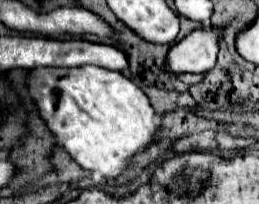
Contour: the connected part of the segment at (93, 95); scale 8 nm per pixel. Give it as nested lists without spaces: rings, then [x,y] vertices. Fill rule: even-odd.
[[[97,65],[87,67],[35,67],[27,73],[27,87],[33,93],[33,103],[37,107],[39,117],[45,121],[49,131],[57,139],[57,147],[65,149],[73,161],[77,161],[83,169],[99,171],[103,177],[117,177],[131,163],[131,157],[143,153],[145,147],[155,139],[157,127],[153,123],[153,107],[147,95],[123,73],[101,69]]]

